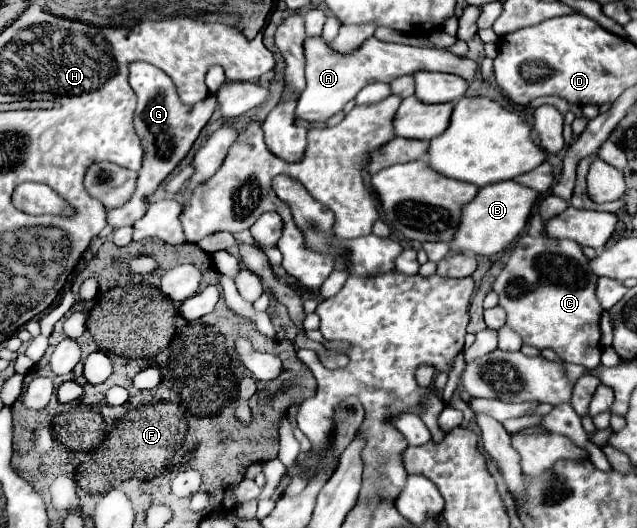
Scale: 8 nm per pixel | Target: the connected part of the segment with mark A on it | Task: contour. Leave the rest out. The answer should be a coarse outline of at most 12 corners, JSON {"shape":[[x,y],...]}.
{"shape":[[307,37],[297,119],[327,121],[375,81],[417,71],[475,77],[439,49],[363,41],[337,55]]}

